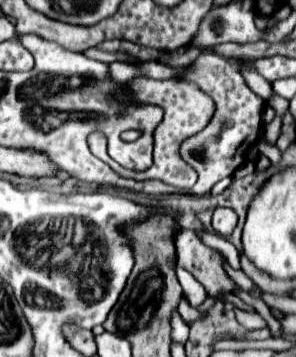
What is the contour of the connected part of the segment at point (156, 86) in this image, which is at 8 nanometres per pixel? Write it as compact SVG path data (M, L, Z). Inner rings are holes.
M134 77L132 81L128 81L126 87L126 95L122 99L128 99L128 103L134 105L156 105L160 109L164 109L164 119L162 123L156 127L153 149L153 164L148 171L128 171L122 169L122 165L114 163L114 159L110 159L108 151L106 151L106 137L100 131L94 131L88 135L88 147L90 151L102 159L104 163L108 163L120 177L128 177L128 179L160 179L168 185L180 187L180 189L190 189L196 183L196 171L184 161L180 159L180 145L184 139L200 133L212 119L214 115L214 101L192 81L176 81L176 79L168 79L168 81L156 81L150 77Z

